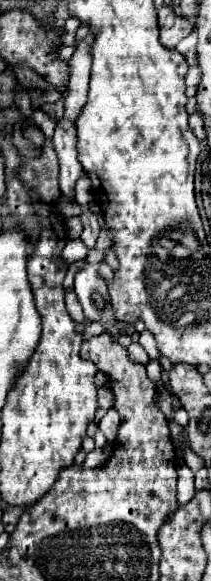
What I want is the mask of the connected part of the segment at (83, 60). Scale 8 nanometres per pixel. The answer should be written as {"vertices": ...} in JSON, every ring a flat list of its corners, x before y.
{"vertices":[[89,33,79,43,73,58,69,60,69,94,65,98,65,118,75,122,79,110,87,102,89,80,91,73,91,44,94,36]]}

